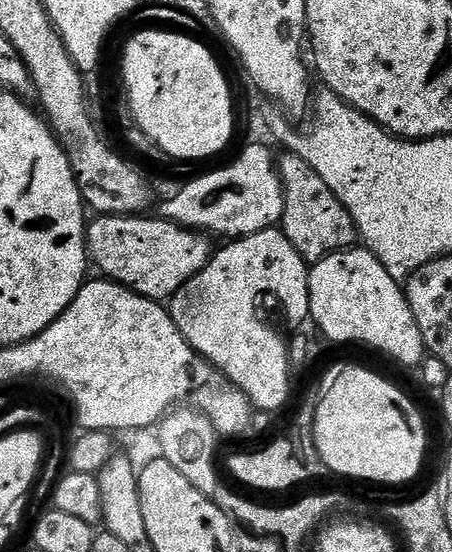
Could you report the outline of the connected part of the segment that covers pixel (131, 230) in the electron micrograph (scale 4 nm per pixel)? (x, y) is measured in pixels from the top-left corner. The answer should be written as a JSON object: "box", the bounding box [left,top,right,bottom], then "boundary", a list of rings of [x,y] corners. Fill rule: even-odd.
{"box":[86,215,213,302],"boundary":[[[142,215],[137,216],[100,216],[86,225],[87,254],[92,265],[99,267],[98,275],[111,280],[114,284],[123,284],[130,292],[136,292],[150,300],[160,302],[170,301],[185,282],[189,282],[205,265],[210,262],[213,247],[204,233],[193,228],[182,228],[171,220],[156,218],[156,220],[143,220]]]}

